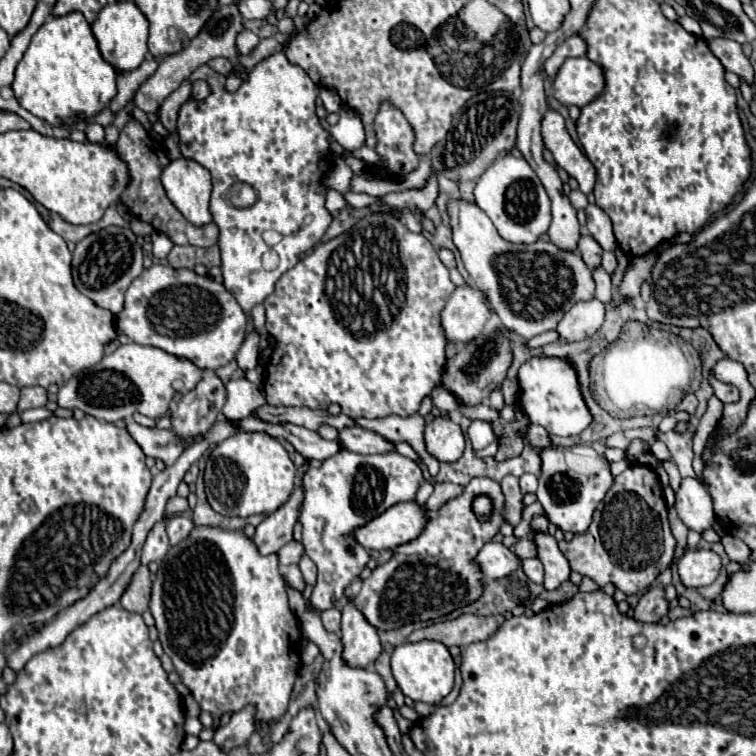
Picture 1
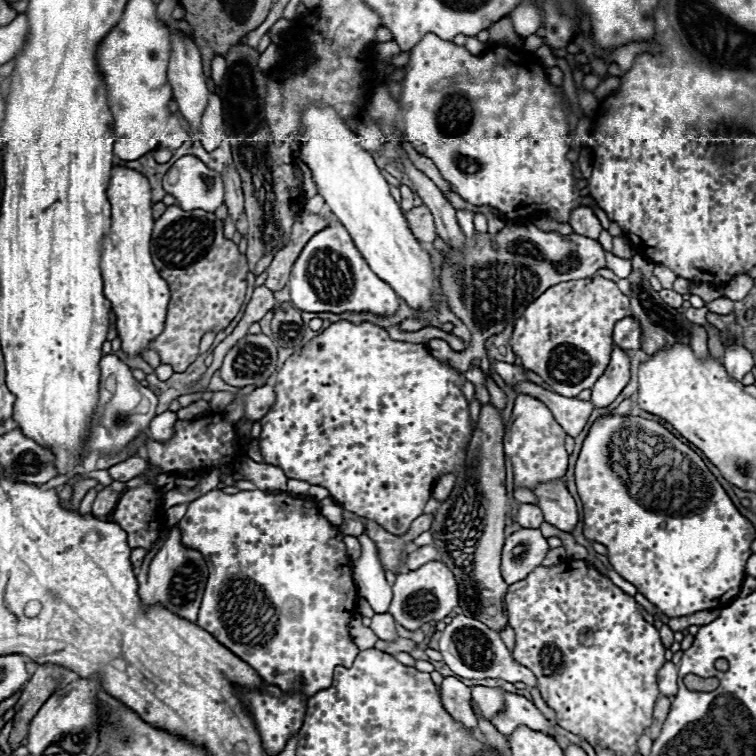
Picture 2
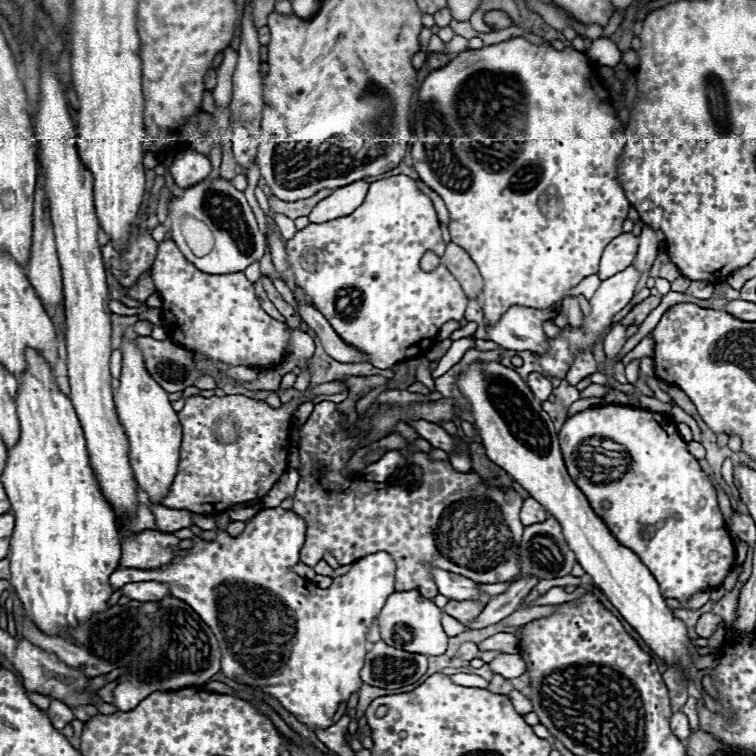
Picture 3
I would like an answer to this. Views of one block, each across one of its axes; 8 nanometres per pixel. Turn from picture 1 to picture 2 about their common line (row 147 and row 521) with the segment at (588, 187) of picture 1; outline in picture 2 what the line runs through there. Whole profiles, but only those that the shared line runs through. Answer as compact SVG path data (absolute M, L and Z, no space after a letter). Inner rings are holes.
M550 480L538 484L534 490L538 506L544 512L544 520L558 530L572 532L578 522L578 508L562 480Z

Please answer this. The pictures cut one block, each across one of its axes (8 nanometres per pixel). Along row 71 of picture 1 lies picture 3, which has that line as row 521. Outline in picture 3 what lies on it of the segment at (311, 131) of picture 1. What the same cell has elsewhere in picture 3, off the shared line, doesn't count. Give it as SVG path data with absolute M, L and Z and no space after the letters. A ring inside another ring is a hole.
M266 508L260 510L244 528L238 538L218 530L215 520L201 514L194 515L194 525L216 533L216 540L206 542L192 538L194 546L188 554L162 570L138 570L120 568L110 574L114 590L128 582L168 582L172 596L184 600L192 610L212 628L220 642L222 672L240 684L248 684L272 694L288 712L292 712L310 730L332 726L332 716L338 712L342 702L360 690L360 668L366 656L366 634L368 624L380 614L388 596L394 592L396 564L388 552L374 552L356 560L344 576L334 578L332 586L322 590L310 580L304 580L292 572L286 556L286 546L302 544L306 524L292 510Z

